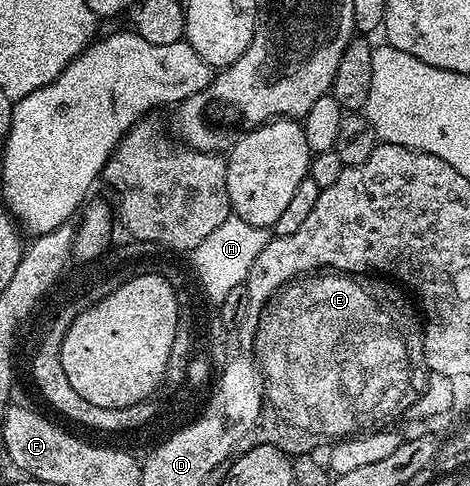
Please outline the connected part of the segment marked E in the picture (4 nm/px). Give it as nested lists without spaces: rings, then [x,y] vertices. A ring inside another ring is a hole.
[[[323,270],[318,274],[307,274],[302,278],[292,280],[265,306],[265,310],[261,314],[261,322],[257,322],[253,351],[255,351],[253,356],[257,361],[259,374],[263,377],[264,407],[267,409],[267,414],[271,414],[273,420],[277,420],[277,422],[273,422],[275,440],[281,444],[281,450],[290,456],[308,455],[321,445],[356,437],[378,429],[382,425],[379,423],[389,419],[402,404],[404,406],[414,404],[415,400],[425,391],[429,381],[429,369],[423,353],[421,316],[412,297],[398,283],[387,278],[376,278],[371,274],[358,276],[334,270]],[[387,332],[415,332],[415,336],[411,336],[411,340],[403,340],[403,344],[399,344],[399,340],[395,340],[395,344],[387,344]],[[391,348],[411,348],[411,352],[415,352],[415,356],[411,356],[411,360],[403,360],[403,352],[391,352]]]

